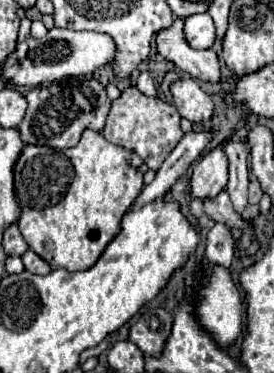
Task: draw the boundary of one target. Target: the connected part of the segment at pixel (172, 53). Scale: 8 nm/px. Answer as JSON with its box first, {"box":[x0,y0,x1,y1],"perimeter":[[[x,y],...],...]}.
{"box":[157,19,221,83],"perimeter":[[[177,19],[173,23],[173,27],[159,31],[157,49],[165,59],[173,61],[179,69],[187,71],[191,77],[209,81],[209,83],[221,81],[217,53],[213,49],[207,49],[207,51],[191,49],[183,37],[183,21],[181,19]]]}

